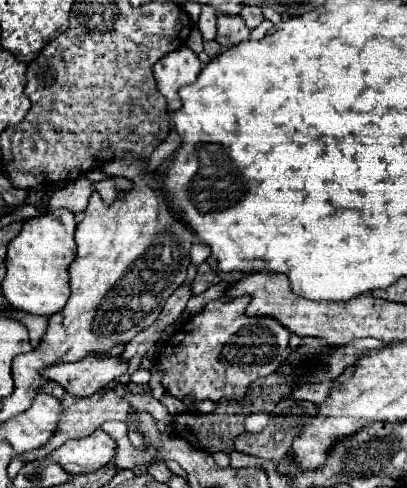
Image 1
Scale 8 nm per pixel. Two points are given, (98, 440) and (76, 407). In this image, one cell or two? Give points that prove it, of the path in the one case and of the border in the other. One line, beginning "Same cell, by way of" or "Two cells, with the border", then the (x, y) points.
Two cells, with the border (45, 454), (51, 452), (52, 448), (60, 447), (60, 444), (65, 443), (69, 439), (91, 435), (93, 431), (101, 428)

